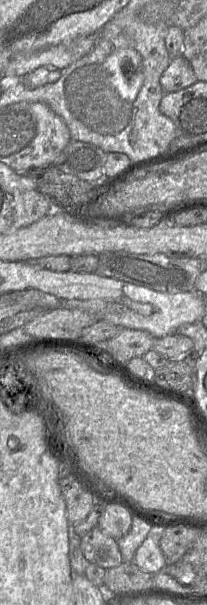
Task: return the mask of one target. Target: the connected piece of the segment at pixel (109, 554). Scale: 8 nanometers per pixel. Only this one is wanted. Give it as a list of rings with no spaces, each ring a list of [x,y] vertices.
[[[98,526],[80,538],[80,548],[89,563],[103,569],[117,567],[122,563],[116,540],[104,534]]]

